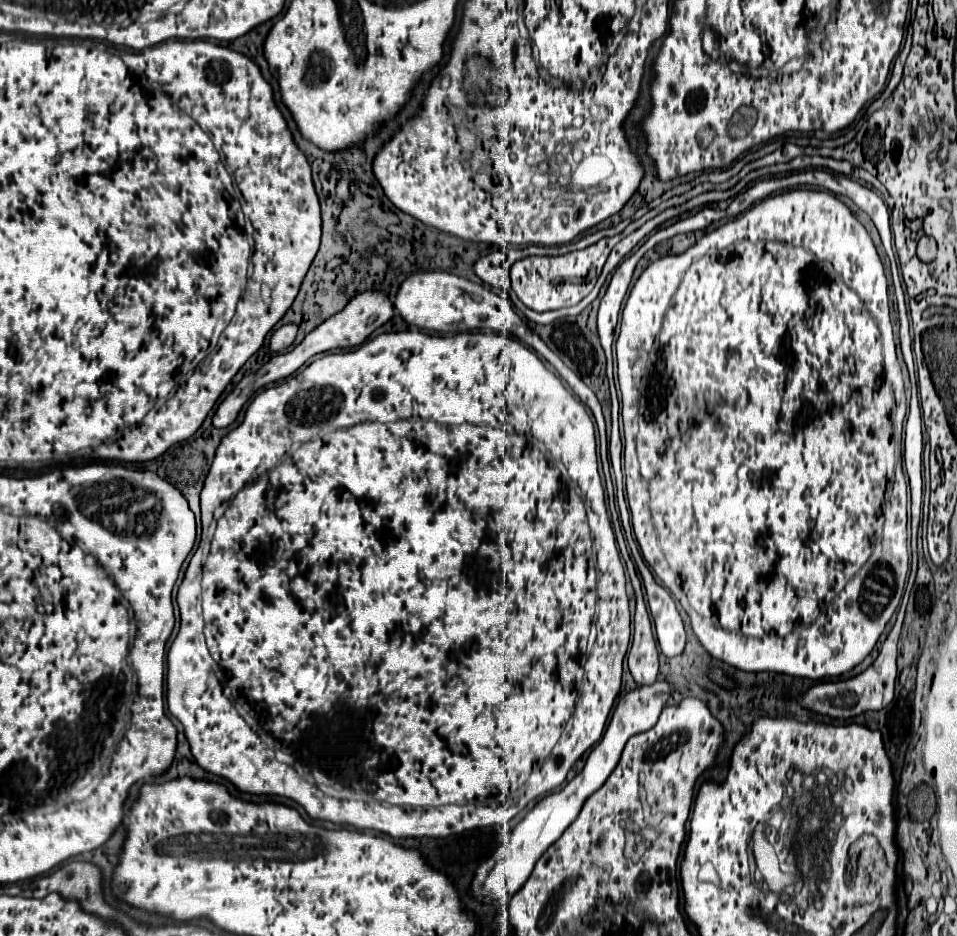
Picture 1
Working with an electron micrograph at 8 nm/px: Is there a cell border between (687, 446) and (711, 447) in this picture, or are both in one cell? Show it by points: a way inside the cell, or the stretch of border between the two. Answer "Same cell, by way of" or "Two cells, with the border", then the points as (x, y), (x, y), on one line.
Same cell, by way of (699, 447)

